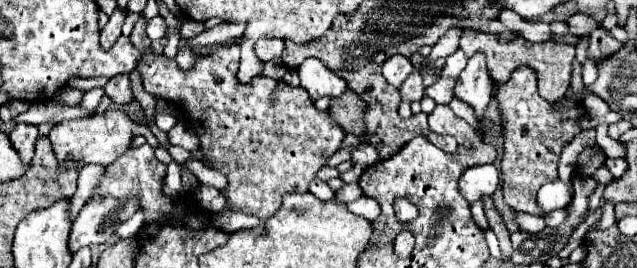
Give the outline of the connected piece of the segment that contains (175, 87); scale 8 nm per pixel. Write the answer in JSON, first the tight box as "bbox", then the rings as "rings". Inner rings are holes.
{"bbox":[131,20,347,220],"rings":[[[139,20],[131,34],[131,44],[135,44],[139,52],[143,52],[137,64],[137,70],[143,76],[143,90],[155,98],[163,98],[181,106],[185,122],[193,128],[201,142],[201,162],[227,176],[227,188],[223,188],[221,194],[227,198],[229,210],[265,220],[267,216],[273,216],[277,212],[283,194],[307,192],[309,184],[317,178],[317,172],[327,166],[327,160],[341,148],[347,136],[347,132],[331,118],[329,110],[317,110],[305,88],[291,86],[285,80],[255,76],[249,84],[241,84],[237,80],[241,54],[237,44],[221,44],[207,56],[201,56],[203,46],[195,46],[193,54],[197,62],[189,70],[181,70],[175,60],[169,60],[165,54],[153,52],[151,40],[145,34],[145,26],[145,20]]]}

